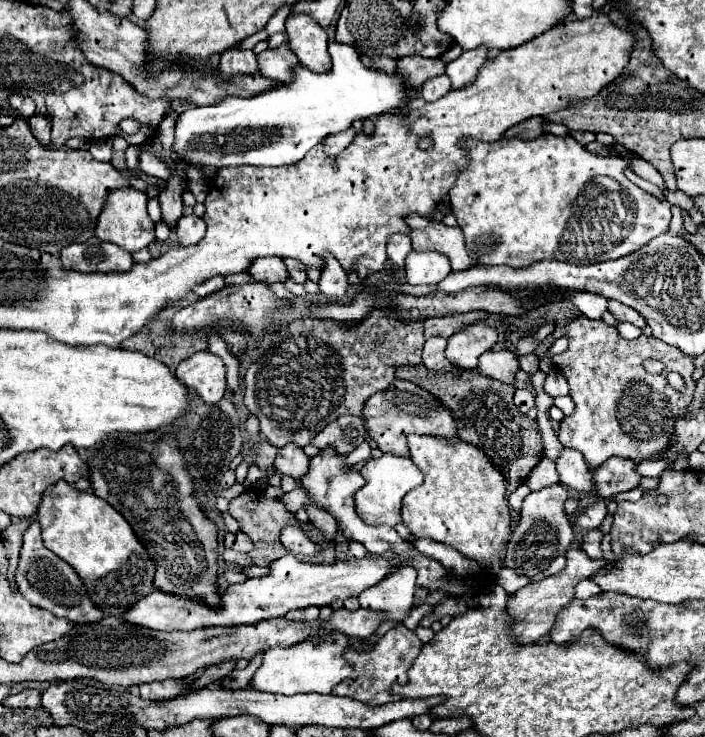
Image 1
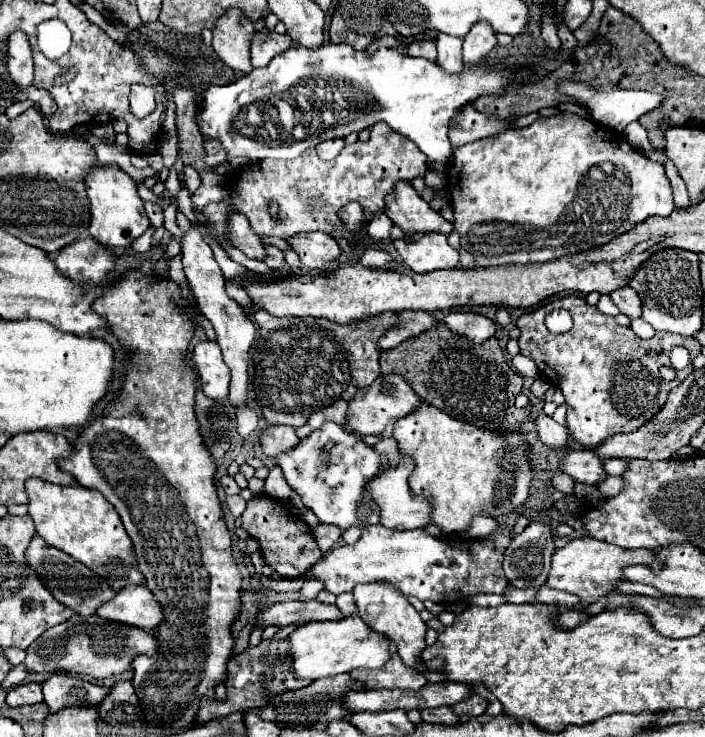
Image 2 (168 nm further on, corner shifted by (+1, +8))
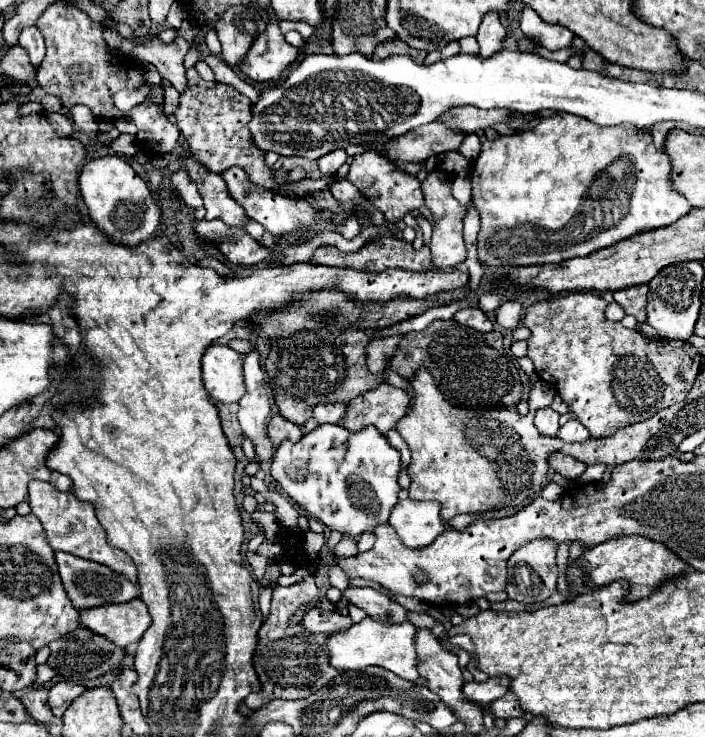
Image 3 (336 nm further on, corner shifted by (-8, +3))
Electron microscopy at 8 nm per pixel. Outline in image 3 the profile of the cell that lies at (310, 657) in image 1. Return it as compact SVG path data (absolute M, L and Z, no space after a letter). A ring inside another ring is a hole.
M365 618L357 624L351 624L347 630L333 632L327 636L327 650L329 650L329 664L339 670L365 670L367 666L381 666L385 670L395 672L405 680L417 680L419 672L415 670L417 652L413 646L415 640L415 626L411 622L391 624L379 622L373 618Z

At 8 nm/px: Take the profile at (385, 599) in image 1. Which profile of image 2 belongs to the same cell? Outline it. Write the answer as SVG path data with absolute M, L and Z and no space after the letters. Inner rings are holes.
M360 583L352 589L352 595L356 599L356 609L358 615L362 617L362 621L366 625L370 625L374 631L388 635L396 647L398 647L398 655L402 657L406 667L416 667L422 671L440 671L442 669L442 661L422 661L422 649L426 647L426 623L420 619L420 613L406 601L406 597L394 589L392 585L386 583Z

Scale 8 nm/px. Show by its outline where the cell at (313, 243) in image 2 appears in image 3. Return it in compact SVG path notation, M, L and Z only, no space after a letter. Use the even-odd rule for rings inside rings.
M241 168L225 170L221 176L227 182L227 188L231 190L231 194L235 194L235 198L239 198L239 204L245 206L247 216L253 218L255 222L263 224L275 238L283 238L289 232L303 234L303 232L315 228L315 224L317 224L317 220L315 220L317 210L305 198L291 198L291 196L281 196L281 194L269 192L267 188L261 188L261 186L253 184Z

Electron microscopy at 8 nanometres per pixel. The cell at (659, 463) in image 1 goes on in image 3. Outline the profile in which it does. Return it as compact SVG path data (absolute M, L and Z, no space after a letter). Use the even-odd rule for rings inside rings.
M595 464L595 466L589 466L587 470L585 470L585 474L583 474L583 478L581 478L581 482L599 482L601 478L603 478L603 474L605 474L605 470L607 470L607 466L605 464Z

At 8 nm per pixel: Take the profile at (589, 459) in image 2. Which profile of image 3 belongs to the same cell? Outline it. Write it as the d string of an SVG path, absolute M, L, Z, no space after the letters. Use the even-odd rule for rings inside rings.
M555 454L555 458L551 458L551 468L555 468L563 478L575 480L575 478L583 476L587 466L583 462L575 462L575 458L567 458L563 454Z

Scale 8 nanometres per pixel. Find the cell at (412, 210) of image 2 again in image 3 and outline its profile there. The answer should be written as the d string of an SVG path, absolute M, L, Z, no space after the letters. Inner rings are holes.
M369 150L361 156L355 156L355 162L349 168L347 180L351 184L355 184L367 198L371 198L373 204L385 214L385 220L391 222L391 224L403 222L407 212L419 210L419 208L425 206L419 180L405 176L405 174L399 174L399 170L395 170L395 166L391 166L391 162L379 158L379 154L373 152L373 150ZM375 194L379 194L379 196L375 196Z

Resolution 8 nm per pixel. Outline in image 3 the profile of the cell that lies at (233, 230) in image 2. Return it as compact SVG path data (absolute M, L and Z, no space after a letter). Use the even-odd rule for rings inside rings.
M189 158L183 168L197 182L197 188L203 196L203 202L205 202L203 206L207 210L205 220L219 218L227 226L245 230L245 226L251 222L251 218L245 214L243 206L229 194L225 180L219 174L211 174L209 170L203 170L193 158Z

